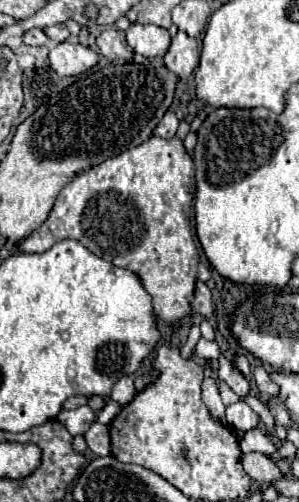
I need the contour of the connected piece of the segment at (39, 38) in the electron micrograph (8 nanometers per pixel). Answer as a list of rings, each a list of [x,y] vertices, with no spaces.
[[[33,28],[31,32],[27,32],[27,36],[23,36],[23,42],[29,46],[43,46],[43,44],[47,44],[47,40],[49,40],[47,34],[39,28]]]

